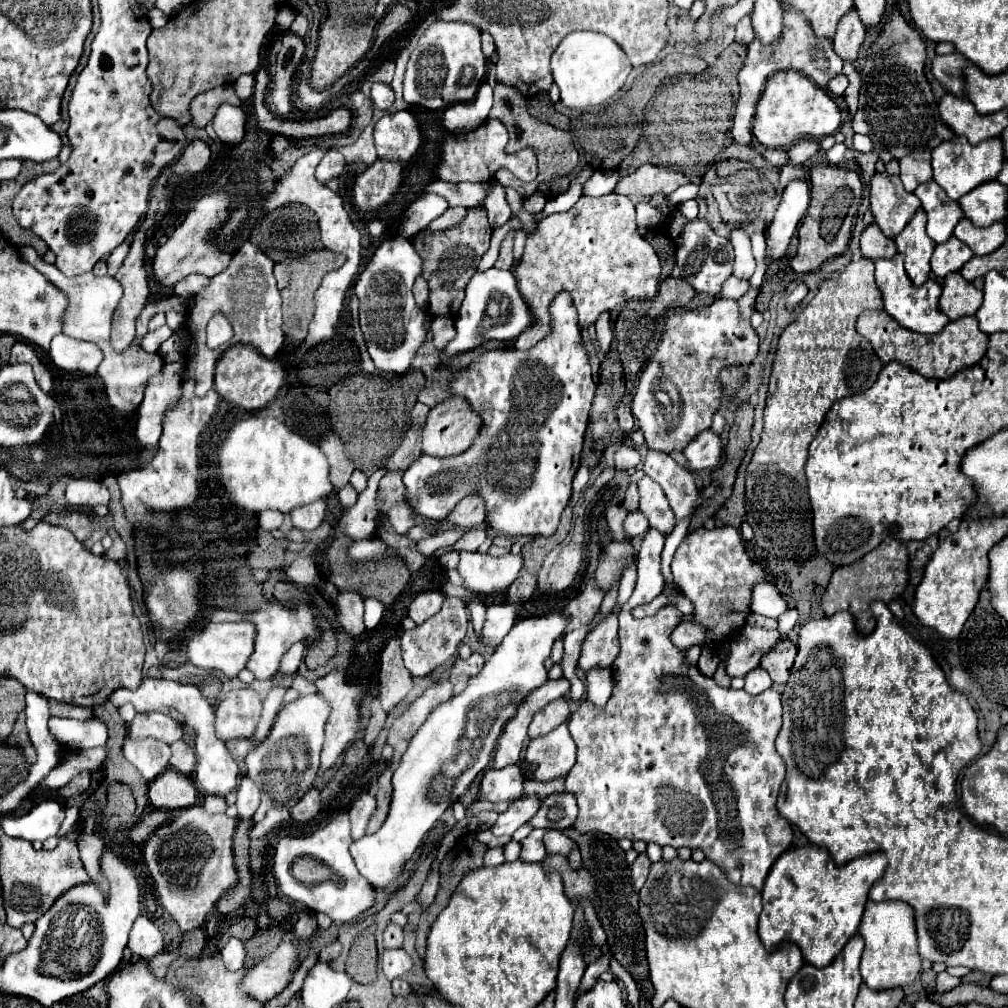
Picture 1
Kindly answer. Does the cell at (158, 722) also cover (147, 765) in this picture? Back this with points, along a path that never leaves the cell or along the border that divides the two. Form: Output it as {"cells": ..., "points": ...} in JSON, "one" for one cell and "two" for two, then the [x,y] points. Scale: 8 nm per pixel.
{"cells":"two","points":[[128,735],[132,736],[133,738],[153,737],[159,739],[160,741],[165,741],[170,746]]}

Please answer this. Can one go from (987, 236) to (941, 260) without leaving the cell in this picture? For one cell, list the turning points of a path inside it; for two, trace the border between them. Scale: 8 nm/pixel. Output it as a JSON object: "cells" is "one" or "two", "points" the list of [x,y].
{"cells":"two","points":[[953,236],[966,243],[975,253],[975,256]]}

